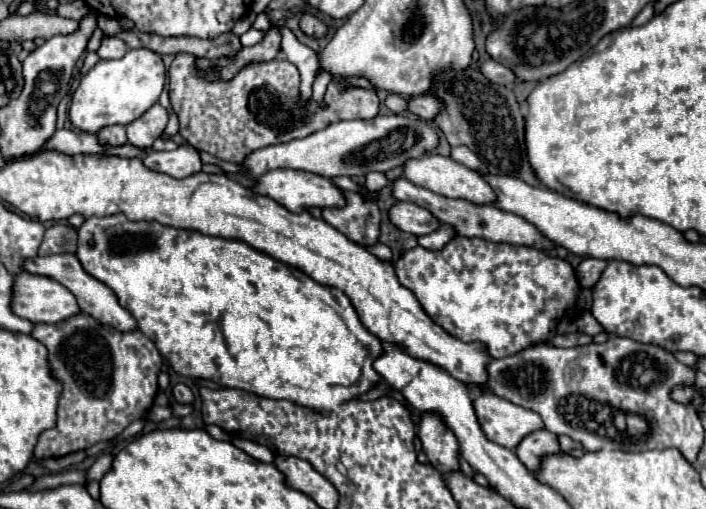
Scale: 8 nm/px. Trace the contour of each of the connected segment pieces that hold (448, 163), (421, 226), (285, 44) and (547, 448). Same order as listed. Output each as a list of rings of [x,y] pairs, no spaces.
[[[427,155],[423,159],[409,159],[403,165],[403,177],[419,187],[435,191],[439,195],[447,195],[451,199],[467,199],[471,203],[491,203],[491,199],[495,199],[495,193],[491,191],[491,187],[487,187],[487,183],[483,183],[483,177],[477,171],[467,169],[461,163],[455,163],[453,159],[443,157],[443,155]]]
[[[393,203],[389,209],[391,223],[407,233],[413,235],[427,235],[435,231],[435,223],[439,223],[429,211],[423,211],[423,207],[415,207],[415,203]]]
[[[281,25],[279,27],[281,33],[281,55],[285,55],[301,73],[301,87],[299,87],[299,97],[301,101],[311,101],[311,85],[315,79],[315,71],[317,71],[317,53],[303,45],[301,41],[297,41],[297,37],[291,33],[289,27]]]
[[[539,429],[535,433],[531,433],[527,439],[523,439],[519,443],[519,447],[515,449],[517,457],[523,461],[523,465],[531,471],[539,471],[539,465],[541,465],[541,459],[545,455],[553,455],[553,453],[559,453],[561,447],[559,447],[559,441],[557,441],[557,435],[547,431],[547,429]]]

